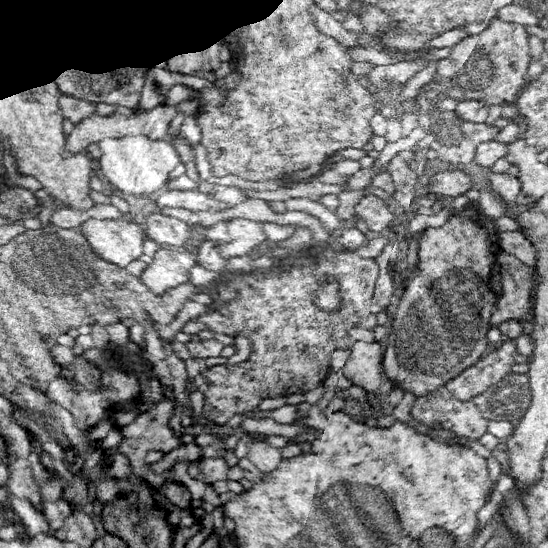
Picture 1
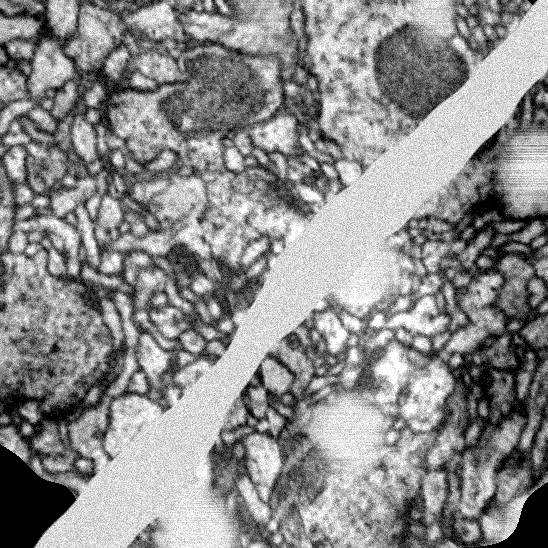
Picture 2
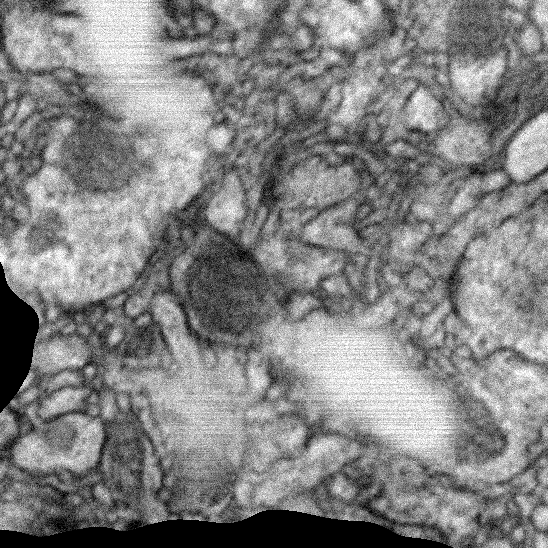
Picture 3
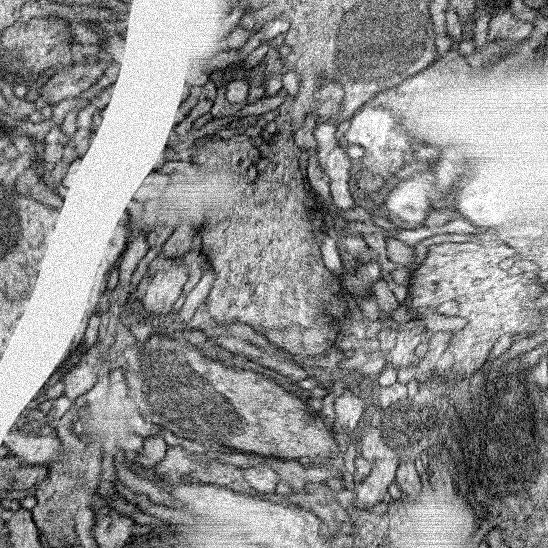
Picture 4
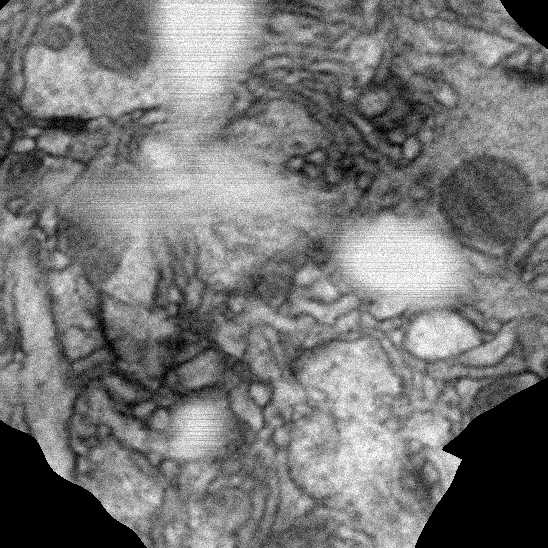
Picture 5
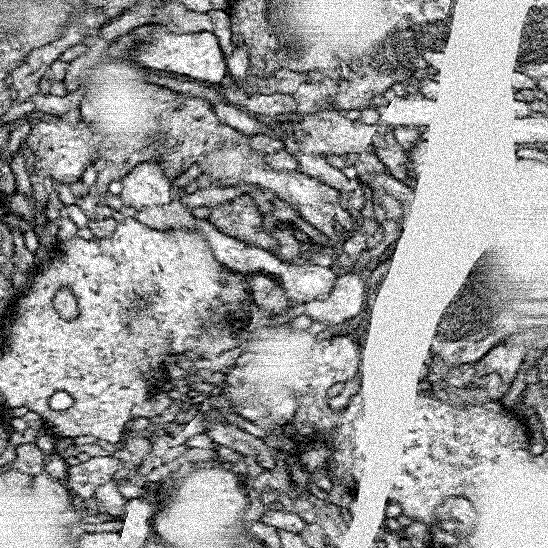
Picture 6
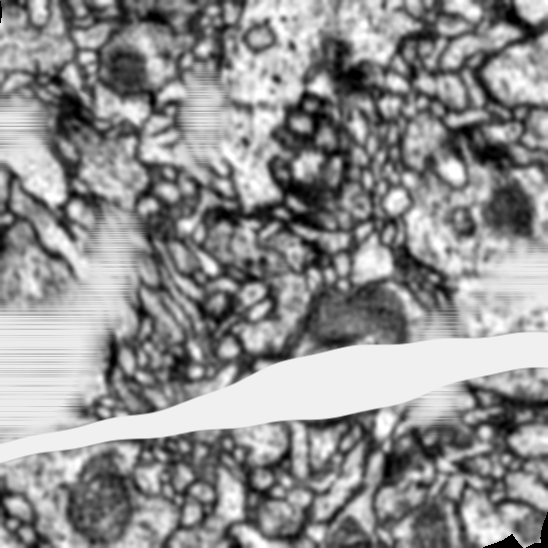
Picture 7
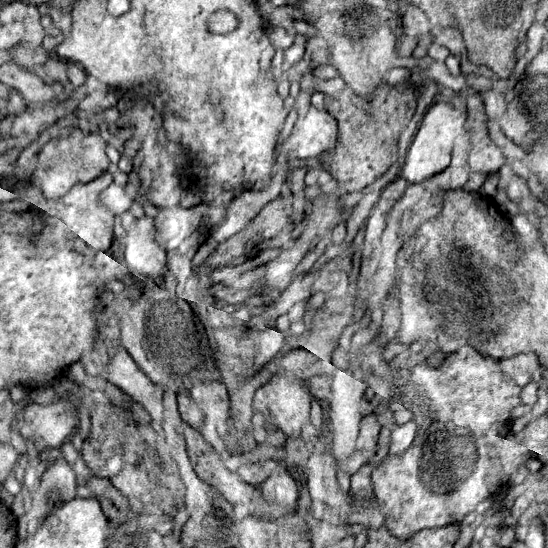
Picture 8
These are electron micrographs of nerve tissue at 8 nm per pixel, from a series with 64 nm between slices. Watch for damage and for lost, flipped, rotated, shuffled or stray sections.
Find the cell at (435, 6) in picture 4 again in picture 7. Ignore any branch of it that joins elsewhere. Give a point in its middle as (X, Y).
(93, 38)

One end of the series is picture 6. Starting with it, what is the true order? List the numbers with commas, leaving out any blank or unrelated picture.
6, 8, 7, 3, 2, 1, 5, 4

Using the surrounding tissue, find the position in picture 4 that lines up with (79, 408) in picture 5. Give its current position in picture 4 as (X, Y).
(324, 514)

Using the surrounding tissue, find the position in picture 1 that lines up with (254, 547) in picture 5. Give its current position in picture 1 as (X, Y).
(444, 63)

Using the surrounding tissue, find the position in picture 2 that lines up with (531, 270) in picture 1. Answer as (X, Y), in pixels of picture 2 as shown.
(128, 49)

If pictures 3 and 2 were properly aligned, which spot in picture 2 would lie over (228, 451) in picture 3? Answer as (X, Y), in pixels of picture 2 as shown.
(117, 14)

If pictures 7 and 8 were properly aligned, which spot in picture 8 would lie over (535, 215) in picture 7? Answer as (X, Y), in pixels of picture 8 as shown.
(16, 248)

